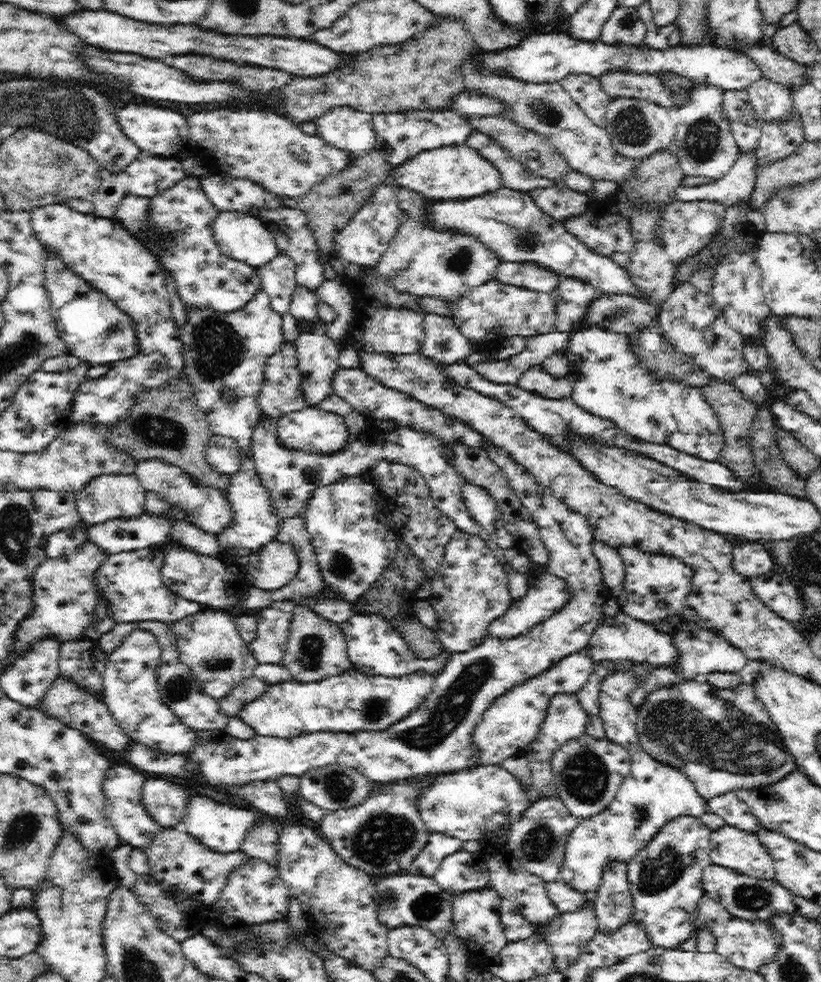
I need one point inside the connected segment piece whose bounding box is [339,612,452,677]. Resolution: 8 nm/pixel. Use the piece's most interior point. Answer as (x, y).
(375, 647)

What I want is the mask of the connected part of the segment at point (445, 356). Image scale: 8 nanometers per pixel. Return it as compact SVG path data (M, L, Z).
M422 314L425 338L420 353L443 366L448 366L464 363L468 354L476 350L474 343L462 334L452 317Z

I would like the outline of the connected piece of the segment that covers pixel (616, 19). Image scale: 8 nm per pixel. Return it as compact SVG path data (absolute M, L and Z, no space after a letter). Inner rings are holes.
M618 5L604 24L599 40L622 46L641 46L650 27L640 20L636 7Z

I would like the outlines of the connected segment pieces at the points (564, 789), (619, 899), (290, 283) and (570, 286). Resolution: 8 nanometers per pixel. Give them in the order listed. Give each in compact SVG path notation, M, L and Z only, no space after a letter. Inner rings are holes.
M582 734L580 738L568 740L552 754L551 771L555 775L556 797L566 805L572 816L579 819L594 816L615 799L630 767L631 756L623 746L605 737Z
M624 862L608 864L596 890L596 919L599 920L600 933L618 930L633 920L633 899L627 870Z
M282 252L261 268L262 290L270 297L272 310L278 314L289 312L291 298L298 285L295 270L295 262Z
M560 276L558 286L550 293L554 301L556 331L571 333L577 330L599 292L583 280Z

